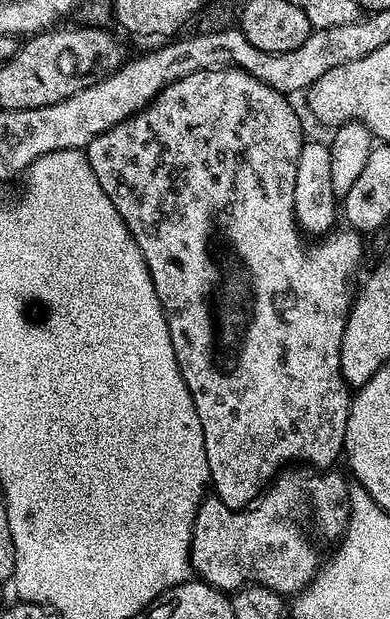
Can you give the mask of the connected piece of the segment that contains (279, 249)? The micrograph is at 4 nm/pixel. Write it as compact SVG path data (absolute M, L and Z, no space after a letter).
M215 67L212 71L197 71L172 85L142 111L137 111L120 125L100 133L84 149L86 160L96 173L96 181L108 193L112 205L128 225L152 277L152 285L166 314L166 324L172 337L172 347L180 373L192 393L200 429L204 429L204 453L208 453L209 486L213 494L232 511L250 506L275 475L287 465L309 465L315 469L330 469L343 454L346 446L346 426L350 412L352 388L340 369L340 345L344 325L354 303L356 283L354 274L362 263L363 236L353 229L331 230L317 241L307 241L298 230L294 216L296 205L296 165L304 142L302 123L294 112L291 100L239 67Z

